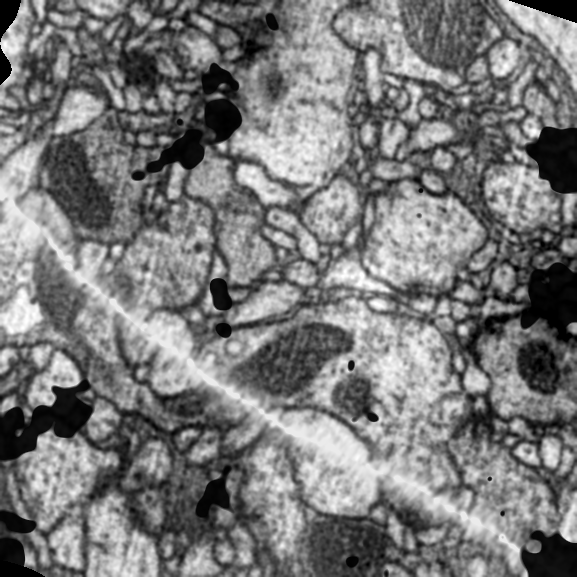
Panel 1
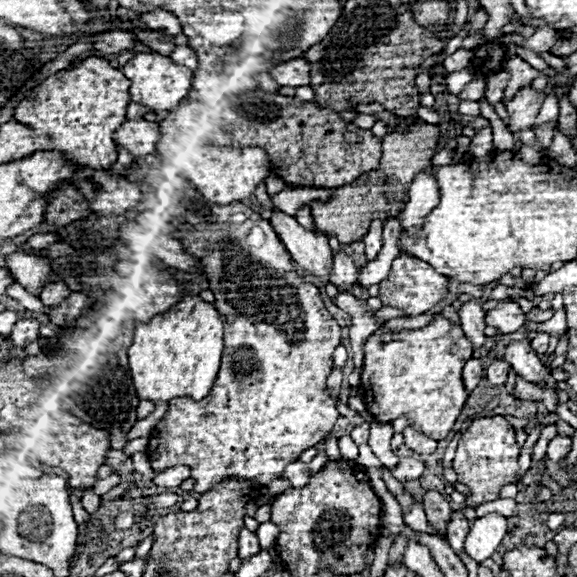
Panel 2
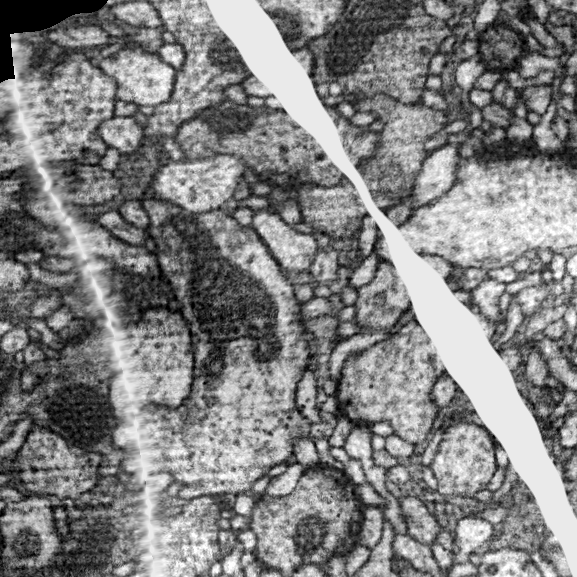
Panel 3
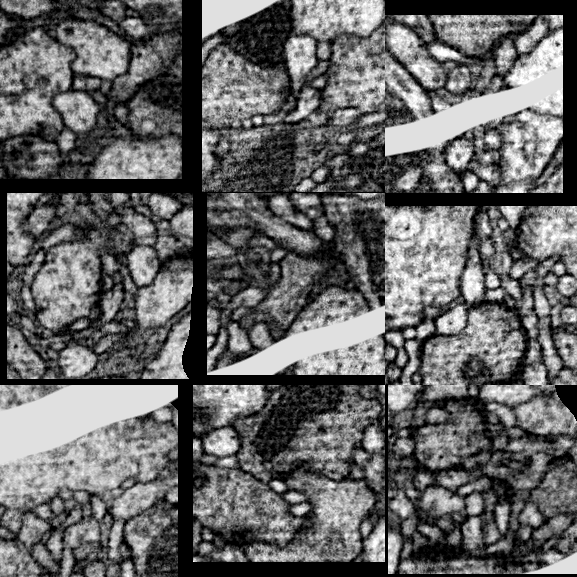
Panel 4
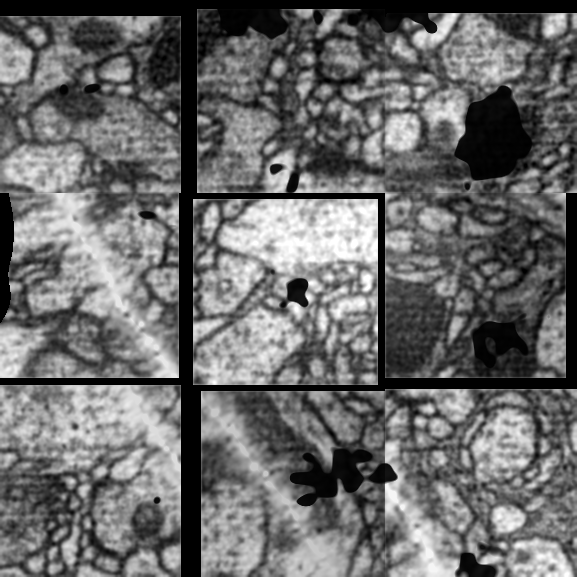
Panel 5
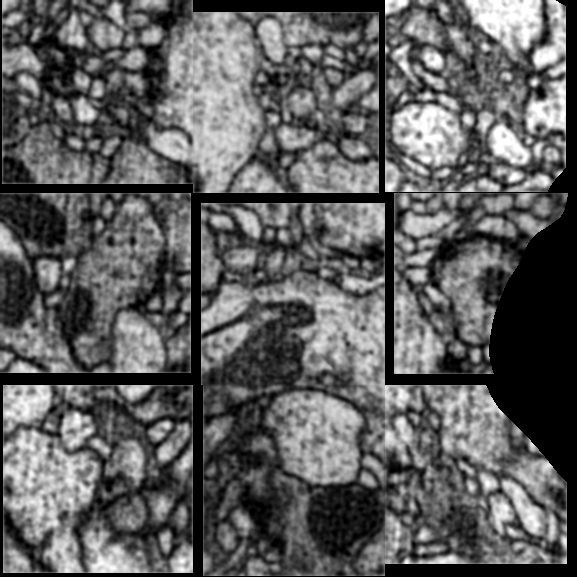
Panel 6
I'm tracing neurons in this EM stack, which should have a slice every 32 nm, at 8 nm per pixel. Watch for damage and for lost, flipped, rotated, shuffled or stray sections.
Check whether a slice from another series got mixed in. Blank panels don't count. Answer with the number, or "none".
none

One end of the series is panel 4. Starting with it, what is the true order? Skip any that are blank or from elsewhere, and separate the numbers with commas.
4, 5, 3, 6, 2, 1

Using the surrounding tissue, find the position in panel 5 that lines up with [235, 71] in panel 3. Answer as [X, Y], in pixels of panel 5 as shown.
[94, 55]

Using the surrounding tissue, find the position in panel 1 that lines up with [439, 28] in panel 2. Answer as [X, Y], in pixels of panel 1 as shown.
[96, 106]

